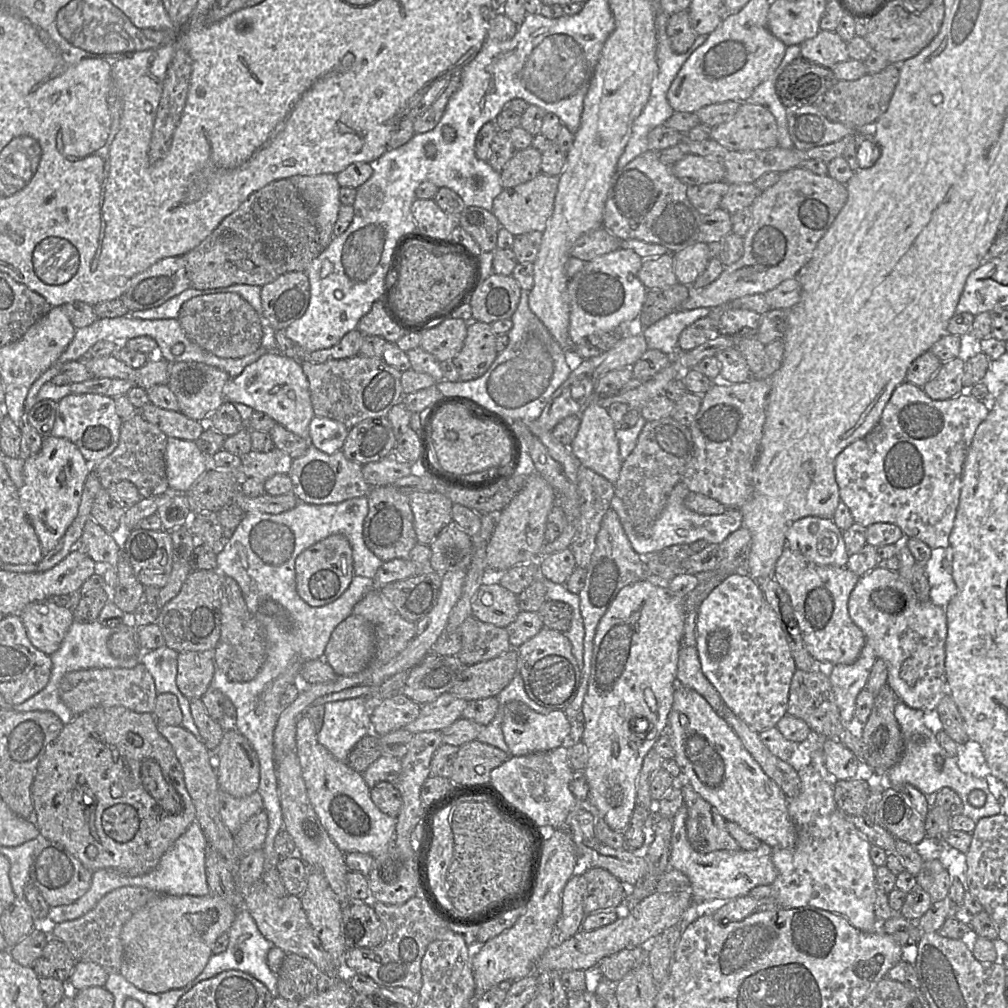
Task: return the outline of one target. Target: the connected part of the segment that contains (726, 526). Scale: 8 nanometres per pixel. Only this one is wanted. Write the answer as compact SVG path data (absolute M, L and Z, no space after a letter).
M682 482L678 483L670 493L663 511L650 532L642 535L634 530L622 500L617 495L613 496L611 508L617 513L623 530L638 555L647 555L672 545L691 544L699 540L705 540L709 544L720 544L742 526L742 514L737 508L727 508L723 514L713 515L703 515L689 510L683 502L689 492L690 490Z

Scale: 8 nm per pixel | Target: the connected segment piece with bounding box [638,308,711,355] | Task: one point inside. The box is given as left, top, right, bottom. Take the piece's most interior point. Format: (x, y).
(663, 335)

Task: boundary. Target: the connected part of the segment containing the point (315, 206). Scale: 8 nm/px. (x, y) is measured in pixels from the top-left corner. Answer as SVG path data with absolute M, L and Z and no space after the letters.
M295 175L289 180L298 189L303 201L315 218L320 245L323 249L327 248L333 238L332 229L341 206L339 201L340 186L336 175Z

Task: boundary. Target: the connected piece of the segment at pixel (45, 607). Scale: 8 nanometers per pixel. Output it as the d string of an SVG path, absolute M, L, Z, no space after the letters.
M52 600L30 603L19 616L32 645L47 655L58 650L74 623L71 607Z

